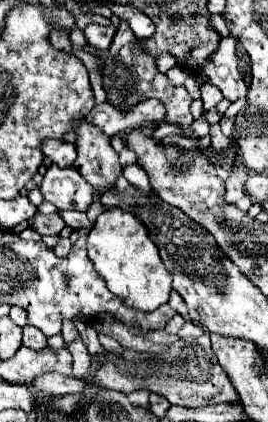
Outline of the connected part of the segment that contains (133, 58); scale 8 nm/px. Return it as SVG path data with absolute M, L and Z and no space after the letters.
M121 20L119 30L113 38L113 44L107 50L107 56L103 58L103 72L101 74L103 74L103 88L105 88L107 96L111 98L111 104L115 104L117 108L129 110L147 98L159 98L167 108L165 122L177 124L181 128L191 126L193 116L189 112L189 104L193 102L193 98L189 96L185 86L173 86L167 80L167 76L157 70L153 56L149 56L147 52L141 52L141 48L137 48L137 36L133 34L133 30L129 28L129 24L125 20Z

